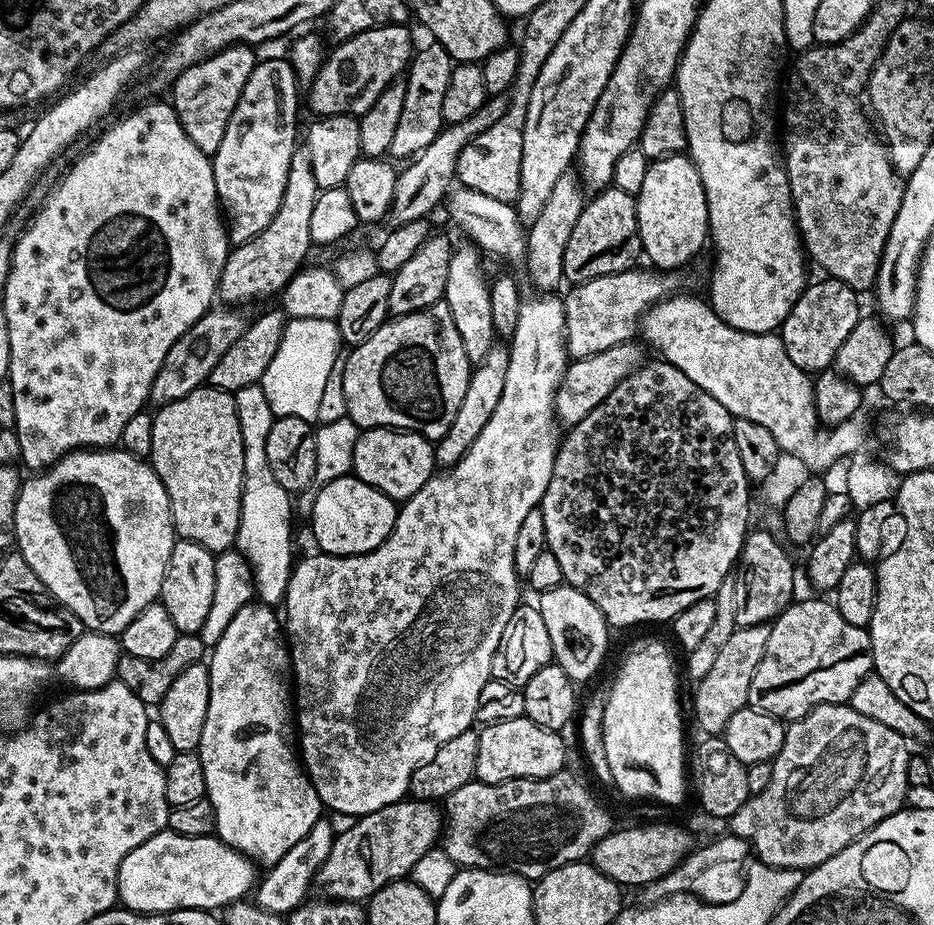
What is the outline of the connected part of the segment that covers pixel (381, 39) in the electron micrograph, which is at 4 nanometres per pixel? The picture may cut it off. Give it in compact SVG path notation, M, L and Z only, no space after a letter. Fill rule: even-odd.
M383 24L377 28L366 30L349 40L341 40L335 45L336 49L327 53L326 59L320 65L316 76L311 80L309 90L306 92L306 104L313 108L316 116L354 116L361 117L378 102L382 90L386 90L397 79L396 76L407 69L413 55L412 36L409 29L402 24Z

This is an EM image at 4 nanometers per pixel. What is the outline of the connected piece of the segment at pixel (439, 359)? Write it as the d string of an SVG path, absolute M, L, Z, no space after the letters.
M443 302L384 321L366 342L355 345L342 364L344 408L357 428L395 428L416 432L429 442L441 440L458 414L470 375L454 314Z

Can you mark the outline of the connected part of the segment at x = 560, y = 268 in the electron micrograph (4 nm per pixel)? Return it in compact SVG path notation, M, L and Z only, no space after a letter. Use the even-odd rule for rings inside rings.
M571 171L564 172L562 178L558 178L554 190L550 190L550 198L546 198L542 214L538 214L538 218L527 225L526 265L532 275L533 286L541 293L555 293L556 287L564 280L564 251L566 242L570 242L570 230L574 230L574 222L578 222L578 214L582 214L586 203L583 194L581 181Z

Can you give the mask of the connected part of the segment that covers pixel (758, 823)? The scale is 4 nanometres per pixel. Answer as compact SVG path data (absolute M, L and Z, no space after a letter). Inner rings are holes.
M848 702L843 704L819 704L817 708L812 708L801 720L791 721L784 729L784 741L782 750L778 750L776 759L771 761L772 773L770 782L766 782L766 790L749 795L747 802L738 809L735 814L727 817L726 824L729 824L731 835L741 836L748 841L755 859L761 864L768 864L772 868L798 868L807 870L816 868L822 862L834 858L846 846L850 846L854 841L869 832L878 822L882 822L886 817L892 816L895 812L901 811L905 807L904 795L910 792L906 782L906 766L910 755L909 741L898 735L890 726L884 726L881 722L876 722L871 718L866 718L863 714L858 714L857 710L851 708Z

